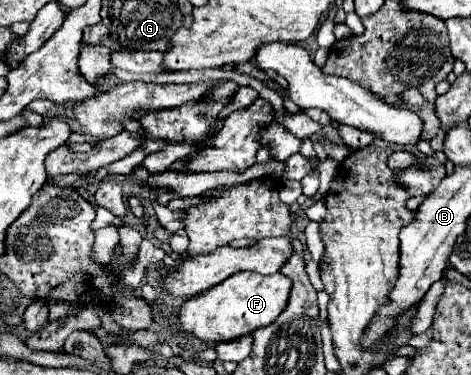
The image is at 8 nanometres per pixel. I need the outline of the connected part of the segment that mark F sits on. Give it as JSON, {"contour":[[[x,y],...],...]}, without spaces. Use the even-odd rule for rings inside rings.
{"contour":[[[237,272],[215,288],[189,298],[181,306],[179,318],[183,330],[193,332],[209,344],[229,342],[275,322],[279,312],[283,312],[283,304],[287,304],[287,292],[291,292],[291,282],[283,274],[261,276],[255,272]]]}

